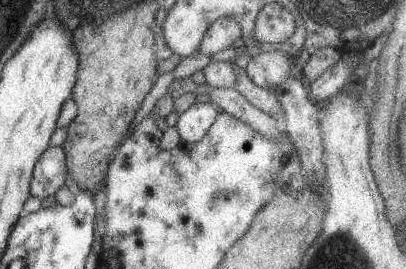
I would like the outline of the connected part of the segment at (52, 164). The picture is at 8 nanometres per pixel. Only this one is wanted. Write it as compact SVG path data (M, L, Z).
M60 146L48 147L34 165L32 180L29 182L29 195L38 200L54 195L66 179L64 151Z

